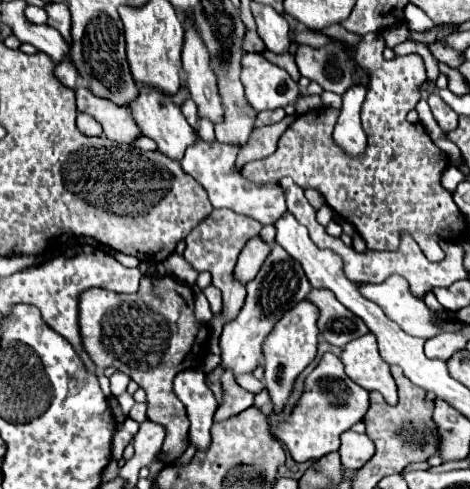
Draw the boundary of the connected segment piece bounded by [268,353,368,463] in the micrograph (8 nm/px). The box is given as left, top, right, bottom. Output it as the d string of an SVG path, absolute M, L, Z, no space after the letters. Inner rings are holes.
M324 353L316 369L306 377L304 393L294 405L290 417L286 421L278 421L278 425L272 425L272 421L268 421L268 425L270 433L274 433L274 439L286 445L290 457L296 463L304 463L304 461L316 461L326 453L338 451L340 435L348 431L354 423L362 421L366 411L368 411L368 391L346 377L344 365L336 355ZM352 403L356 405L356 411L348 411Z

